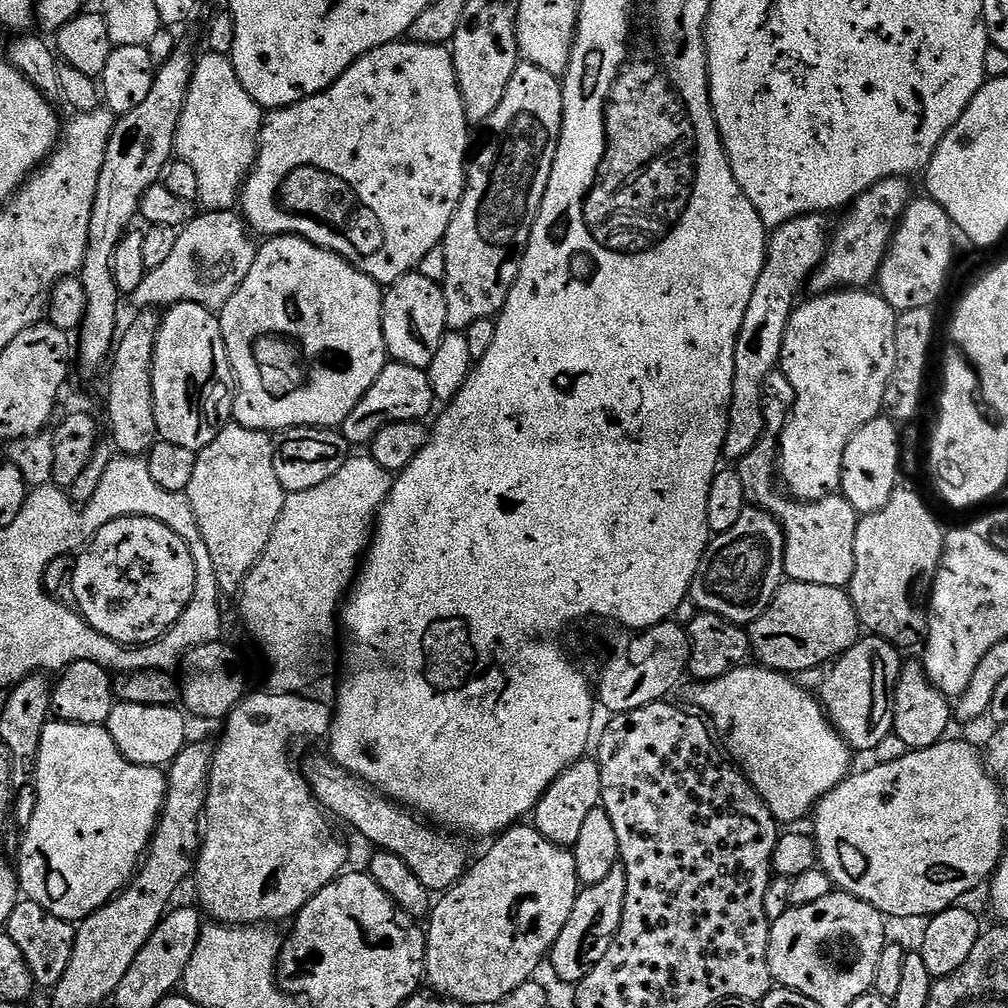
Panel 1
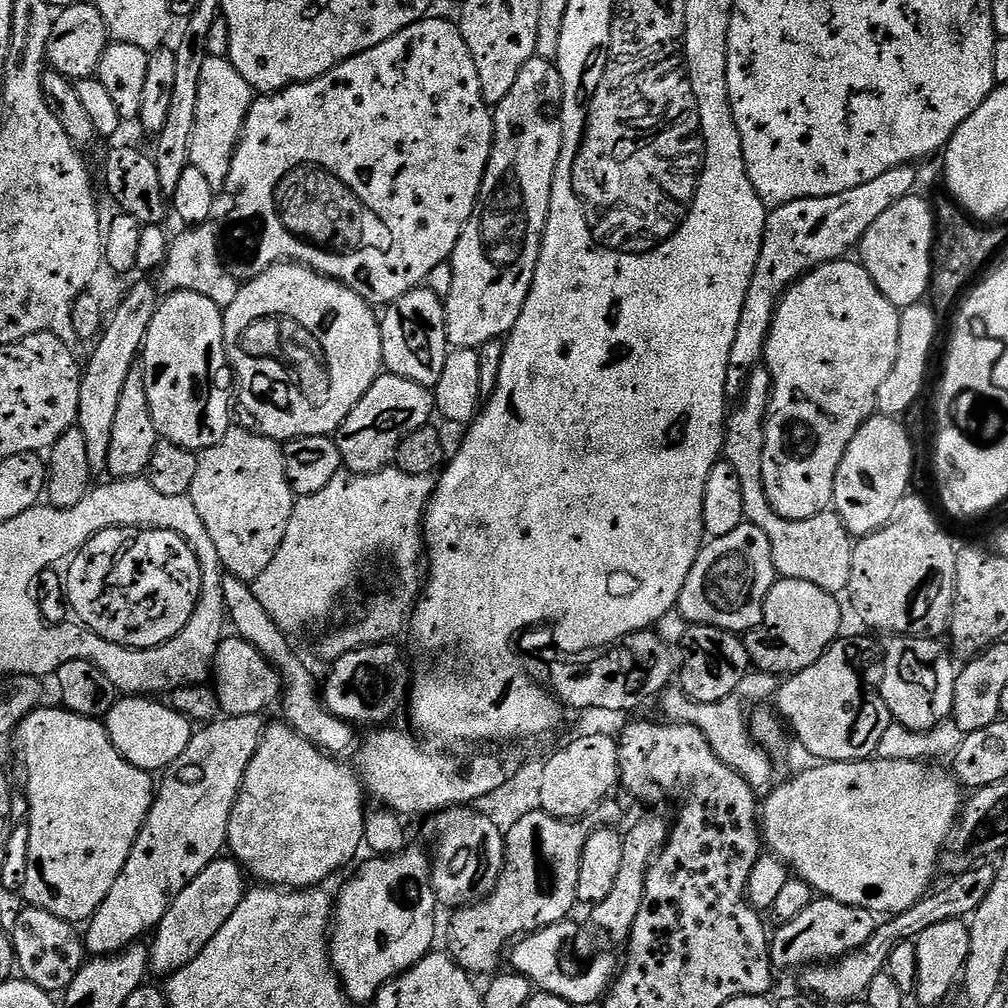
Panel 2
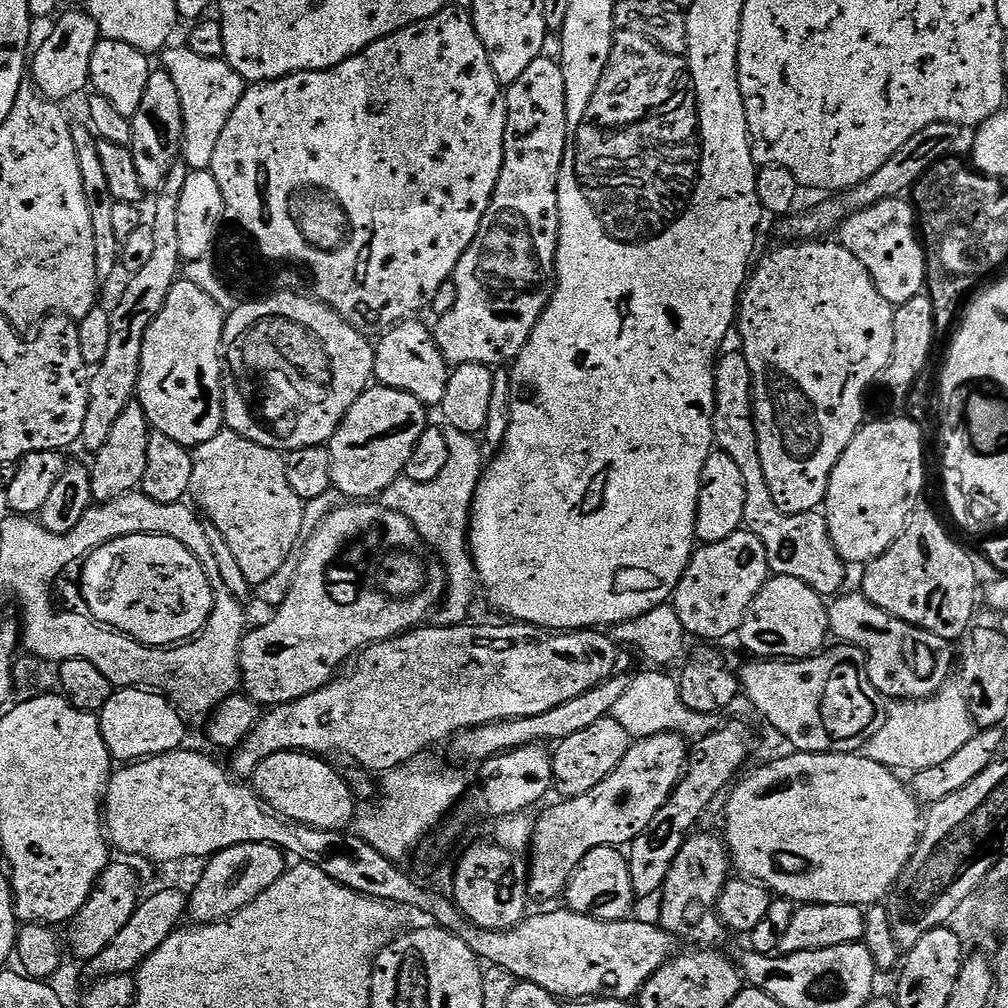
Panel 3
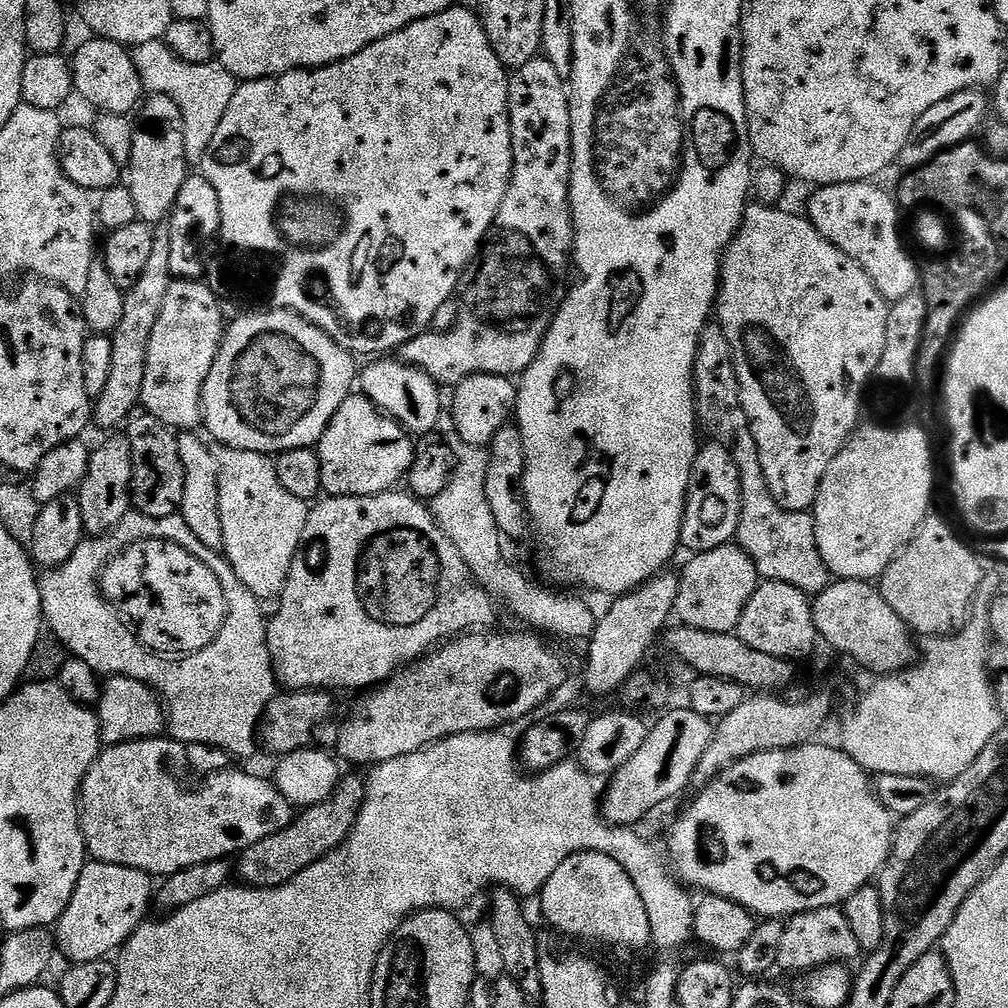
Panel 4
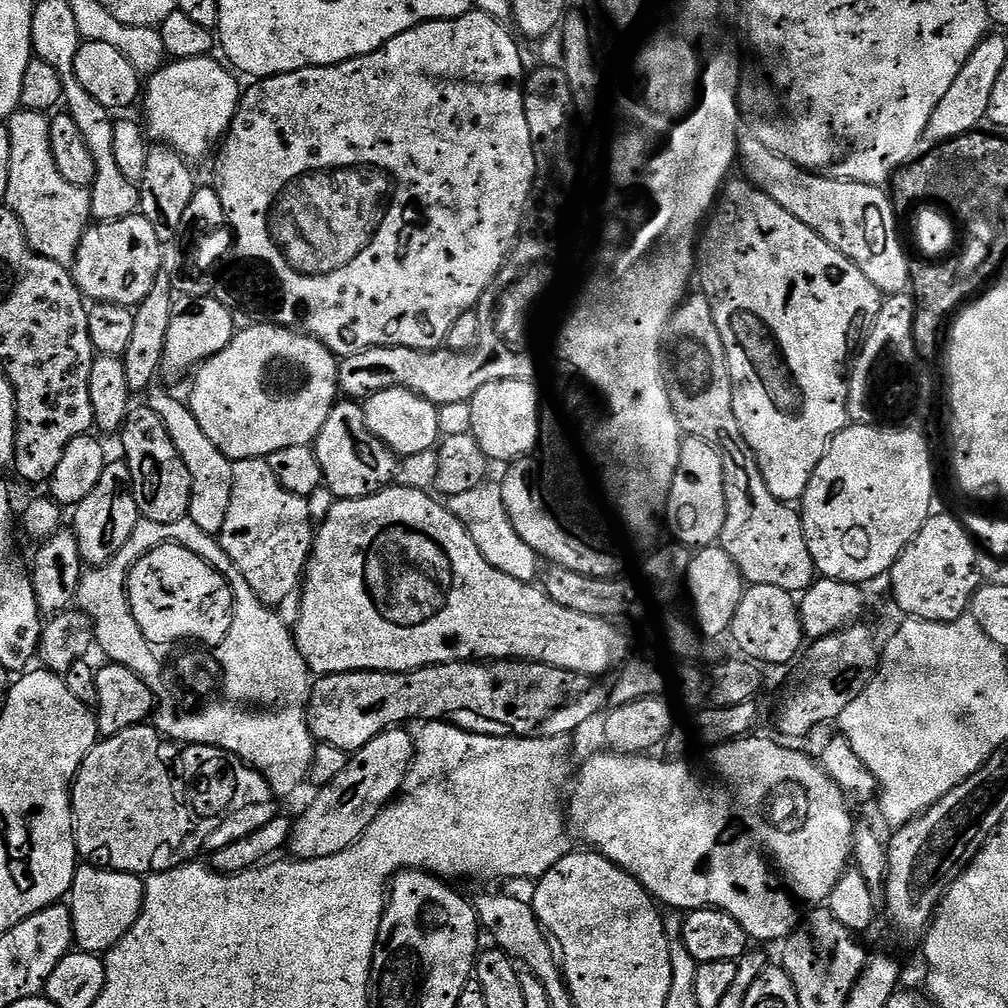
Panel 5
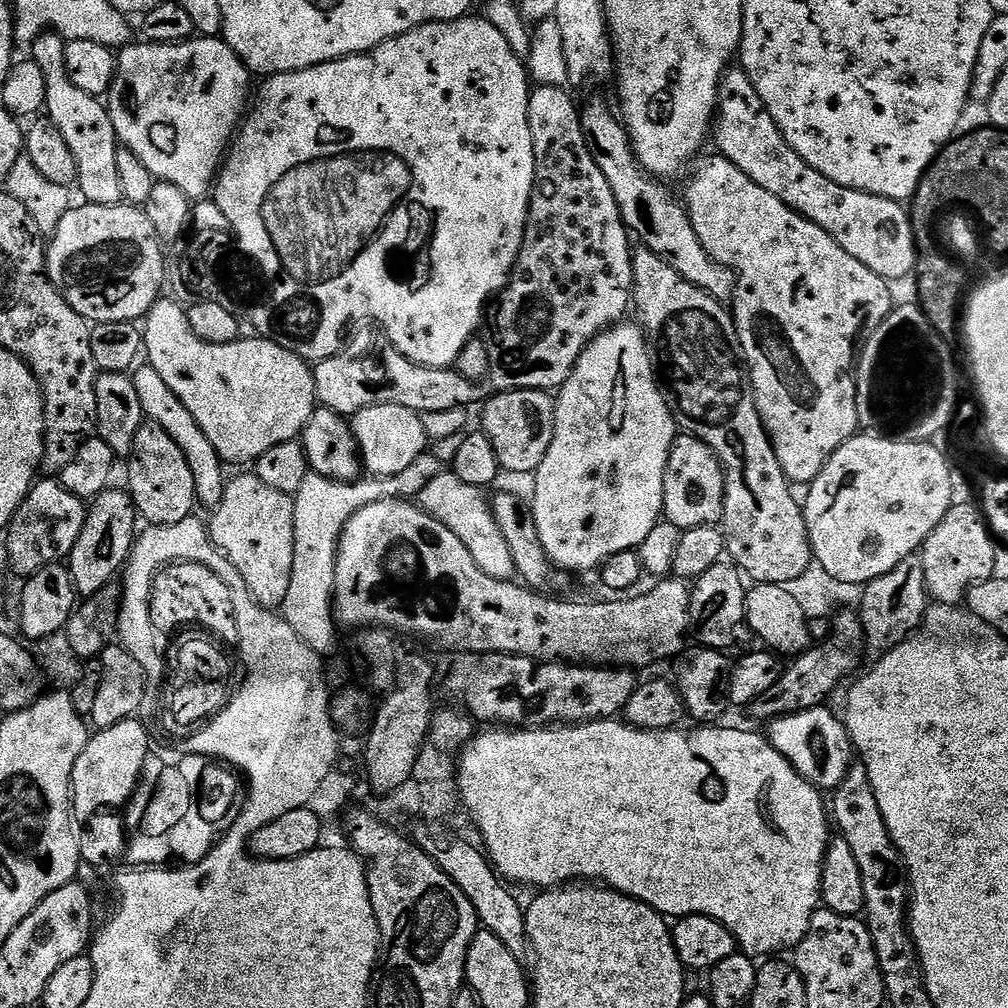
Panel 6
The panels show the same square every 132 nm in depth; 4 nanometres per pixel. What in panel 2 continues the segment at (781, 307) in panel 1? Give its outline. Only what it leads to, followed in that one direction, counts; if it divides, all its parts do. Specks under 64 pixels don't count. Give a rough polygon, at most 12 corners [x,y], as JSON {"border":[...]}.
{"border":[[903,164],[843,194],[769,211],[726,378],[743,393],[776,306],[818,266],[847,257],[894,202]]}

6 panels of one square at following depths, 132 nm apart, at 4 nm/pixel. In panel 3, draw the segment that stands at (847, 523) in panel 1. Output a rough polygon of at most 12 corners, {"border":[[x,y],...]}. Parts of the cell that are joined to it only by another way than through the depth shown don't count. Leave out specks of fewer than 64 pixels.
{"border":[[716,362],[715,447],[746,486],[743,527],[772,576],[835,597],[846,561],[819,511],[774,506],[758,454],[750,366]]}

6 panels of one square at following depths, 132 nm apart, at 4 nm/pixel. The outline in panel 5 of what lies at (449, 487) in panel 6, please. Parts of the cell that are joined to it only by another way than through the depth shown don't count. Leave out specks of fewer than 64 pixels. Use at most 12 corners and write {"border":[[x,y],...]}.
{"border":[[488,480],[451,496],[490,566],[523,584],[540,572],[539,557],[518,538]]}

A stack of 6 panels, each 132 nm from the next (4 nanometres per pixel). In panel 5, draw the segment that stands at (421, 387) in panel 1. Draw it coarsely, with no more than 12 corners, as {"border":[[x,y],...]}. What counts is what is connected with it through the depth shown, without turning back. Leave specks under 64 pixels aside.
{"border":[[348,398],[314,451],[336,500],[379,492],[397,457]]}

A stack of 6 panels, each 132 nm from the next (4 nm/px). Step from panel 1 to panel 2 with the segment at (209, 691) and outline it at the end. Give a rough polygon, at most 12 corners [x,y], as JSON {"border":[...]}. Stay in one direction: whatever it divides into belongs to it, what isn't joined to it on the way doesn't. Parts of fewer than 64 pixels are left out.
{"border":[[220,641],[210,676],[225,717],[260,716],[282,696],[254,646]]}

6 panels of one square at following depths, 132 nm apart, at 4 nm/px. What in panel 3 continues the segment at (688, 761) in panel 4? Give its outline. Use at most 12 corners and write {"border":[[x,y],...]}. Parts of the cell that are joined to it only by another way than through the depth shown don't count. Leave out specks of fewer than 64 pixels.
{"border":[[678,733],[637,739],[594,790],[530,832],[528,890],[563,897],[592,848],[631,845],[688,767]]}

